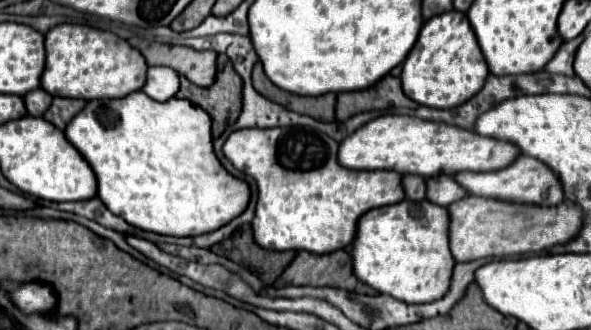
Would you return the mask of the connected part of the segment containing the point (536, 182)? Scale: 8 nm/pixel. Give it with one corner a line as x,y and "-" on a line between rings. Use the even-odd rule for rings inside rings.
521,155
515,163
511,163
505,169
499,171
489,171
489,173
473,173
473,171
463,171
457,173
455,179
469,189
471,195
479,197
497,197
503,201
521,201
521,203
537,203
537,205
559,205
563,201
563,187
557,173
547,167
543,161

